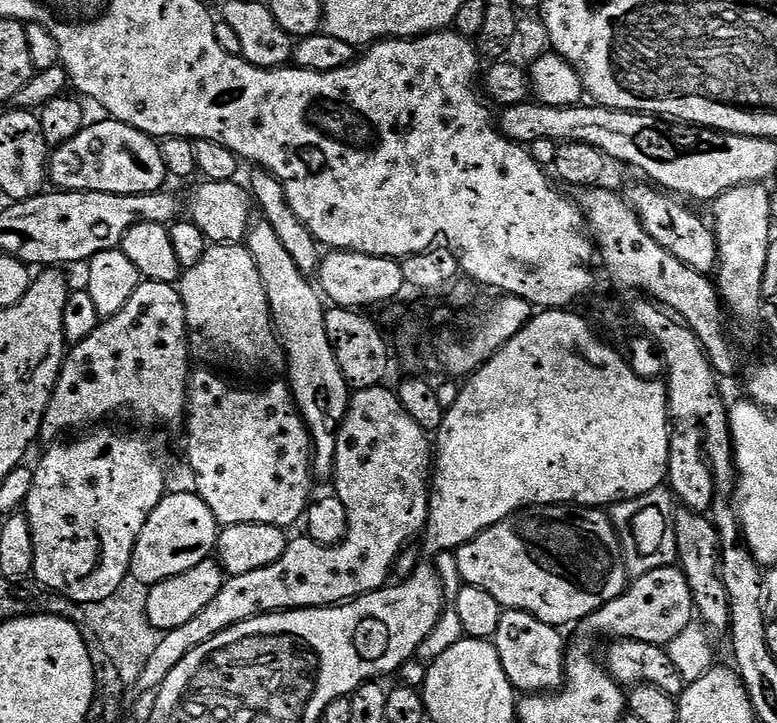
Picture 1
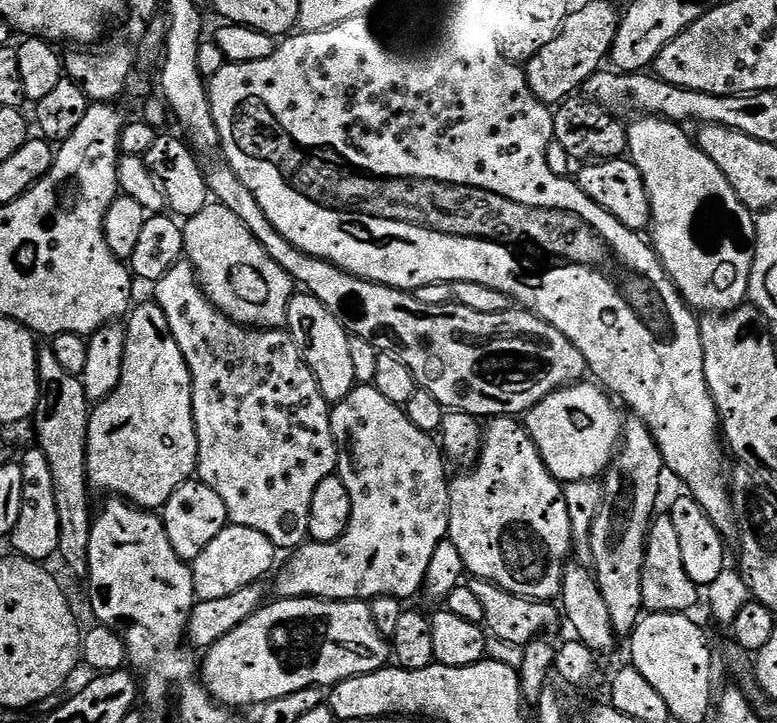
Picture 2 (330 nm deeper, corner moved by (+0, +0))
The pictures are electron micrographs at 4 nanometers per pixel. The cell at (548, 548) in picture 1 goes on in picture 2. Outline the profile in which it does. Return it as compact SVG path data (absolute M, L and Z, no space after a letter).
M497 416L489 419L487 424L482 432L476 463L465 471L468 472L465 476L451 481L447 539L458 546L464 571L469 577L496 584L502 590L526 600L555 601L562 588L564 569L570 563L568 555L574 543L564 484L552 477L527 427L517 417Z

